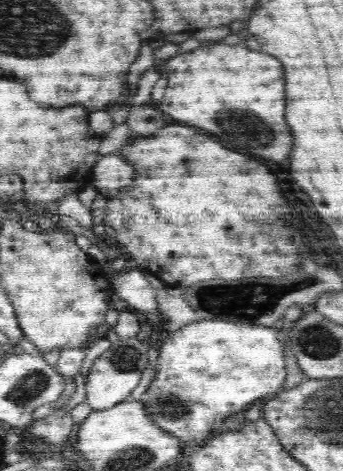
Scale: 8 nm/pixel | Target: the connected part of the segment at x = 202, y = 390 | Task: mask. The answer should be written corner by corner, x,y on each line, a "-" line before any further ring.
199,319
195,323
188,323
186,327
183,327
180,331
177,331
175,335
167,337
165,343
161,345
159,349
159,373
157,373
157,379
155,383
149,387
149,391
144,393
140,398
143,403
145,403
144,409
150,417
150,421
153,421
154,425
157,425
158,429
165,430
166,434
171,435
174,438
181,439
183,443
189,443
189,441
195,441
195,439
205,439
209,437
213,431
221,432
223,428
221,423
225,417
237,413
237,411
243,411
247,405
251,405
253,401
264,401
266,398
271,397
271,393
277,393
282,390
283,384
285,382
285,377
287,377
287,363
284,351
281,350
281,343
277,340
277,331
273,330
271,327
266,327
263,325
241,325
238,323
233,323
229,320
201,320

